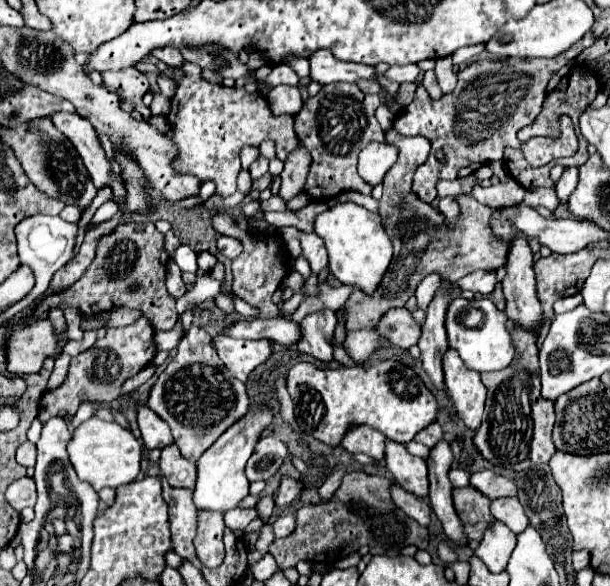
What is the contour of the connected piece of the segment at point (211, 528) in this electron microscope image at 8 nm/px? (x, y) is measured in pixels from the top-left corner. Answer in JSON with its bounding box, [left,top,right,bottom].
[195,512,225,568]

